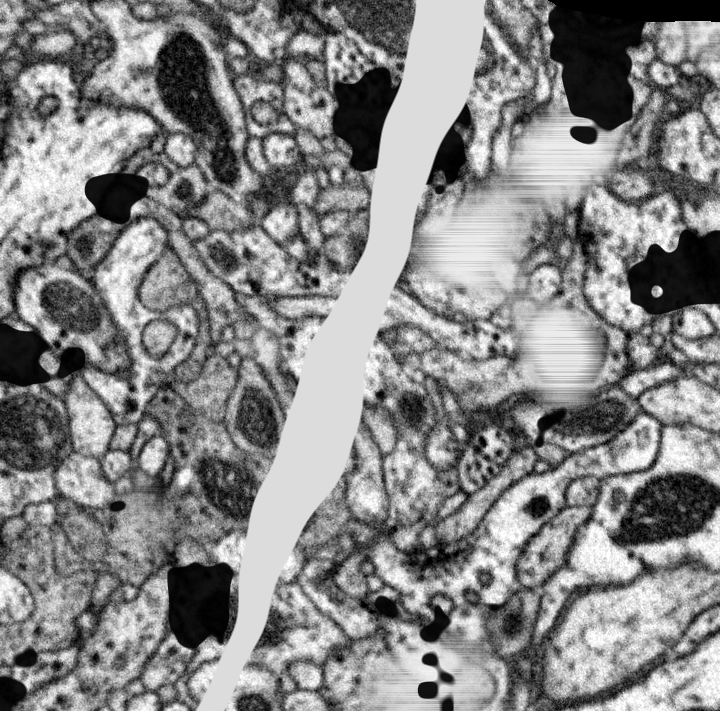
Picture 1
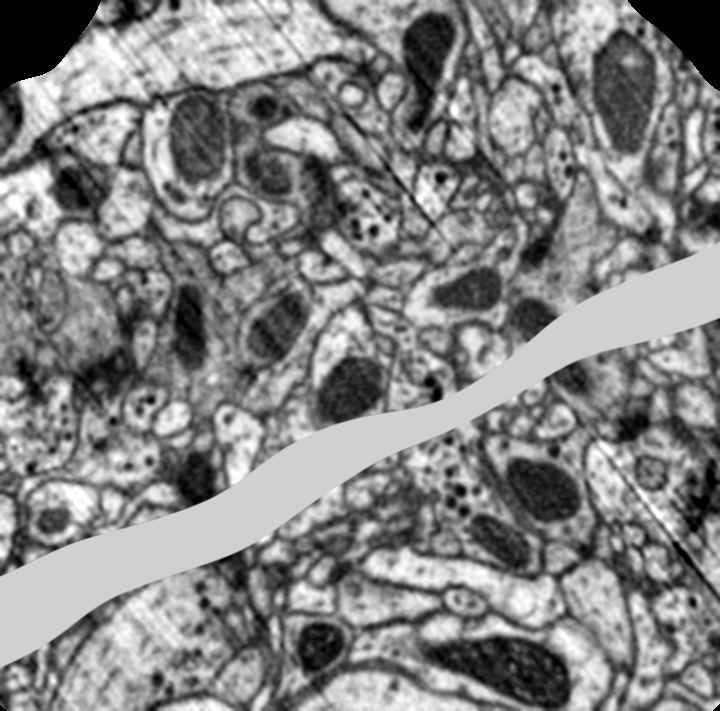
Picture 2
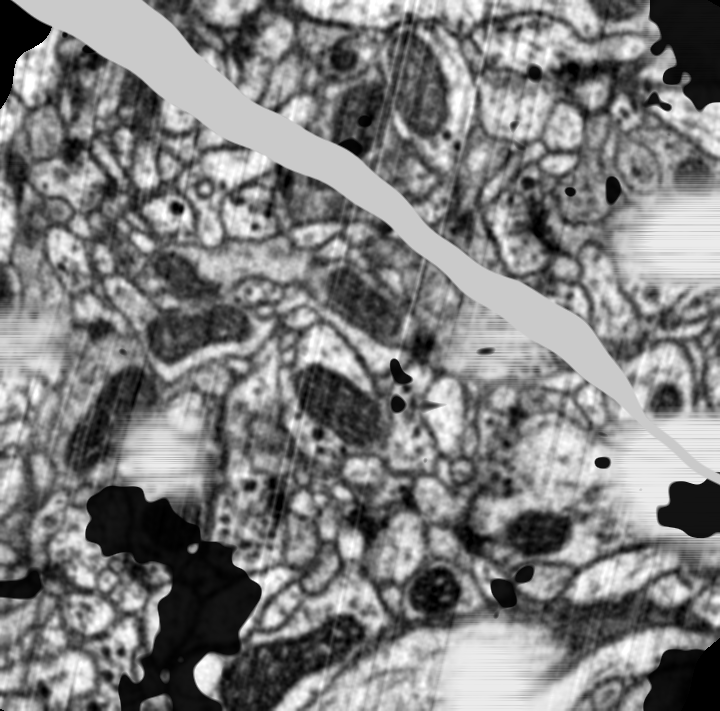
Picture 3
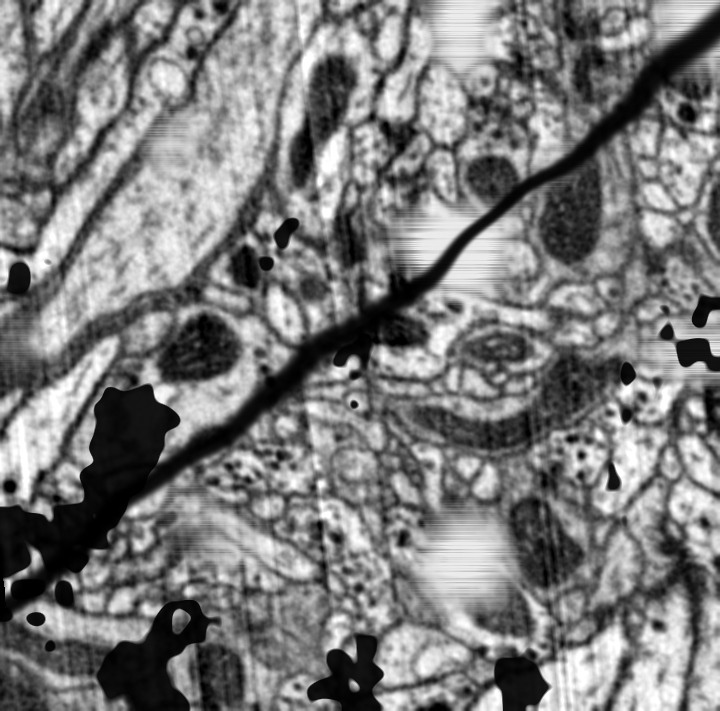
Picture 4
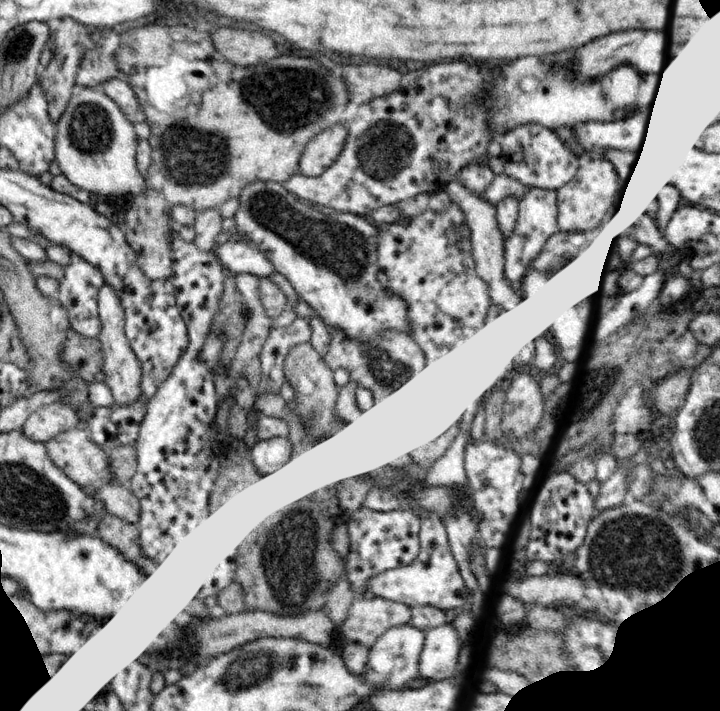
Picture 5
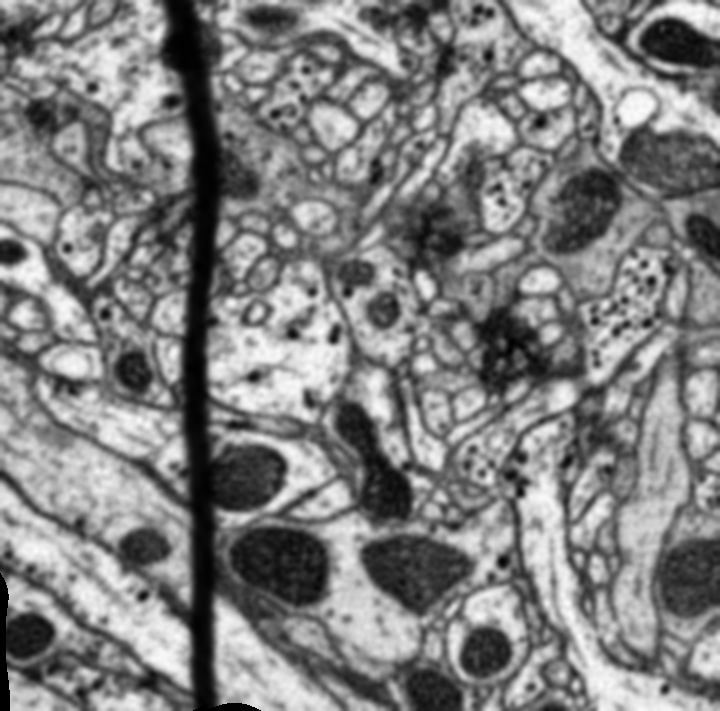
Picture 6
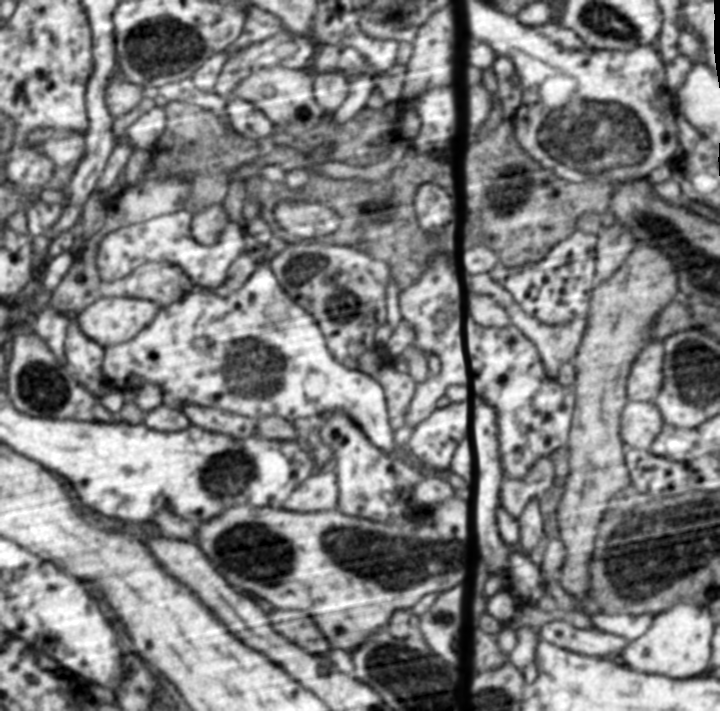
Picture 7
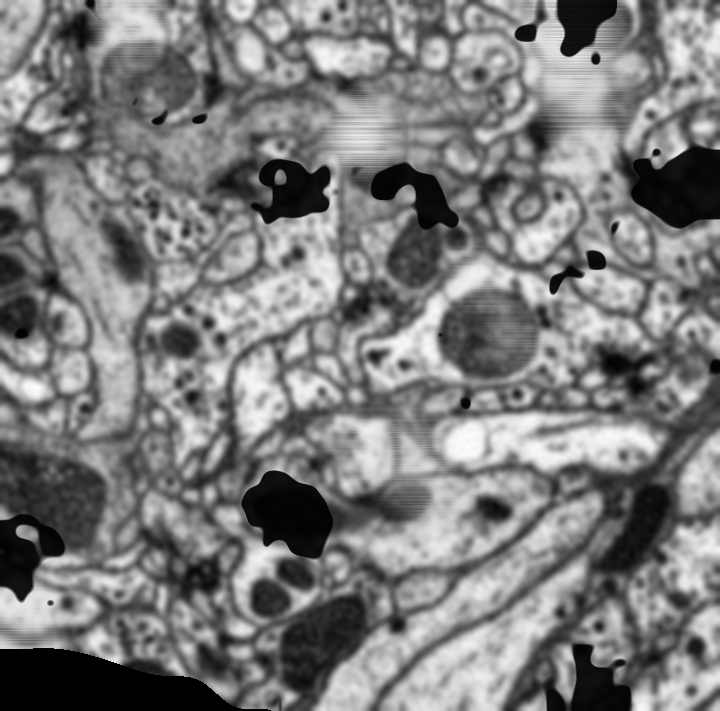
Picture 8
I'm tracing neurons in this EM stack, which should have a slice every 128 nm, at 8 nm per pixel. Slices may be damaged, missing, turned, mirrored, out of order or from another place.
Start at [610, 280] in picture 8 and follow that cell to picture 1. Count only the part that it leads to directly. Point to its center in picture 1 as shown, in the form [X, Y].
[684, 400]

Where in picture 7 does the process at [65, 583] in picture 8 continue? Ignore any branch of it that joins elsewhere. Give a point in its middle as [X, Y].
[593, 643]

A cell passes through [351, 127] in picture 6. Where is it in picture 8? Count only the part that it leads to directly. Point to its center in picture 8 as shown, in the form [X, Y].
[480, 59]

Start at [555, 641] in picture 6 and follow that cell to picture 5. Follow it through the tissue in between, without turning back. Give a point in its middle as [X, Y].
[25, 129]

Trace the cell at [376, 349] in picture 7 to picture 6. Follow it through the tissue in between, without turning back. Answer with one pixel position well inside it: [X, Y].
[435, 405]

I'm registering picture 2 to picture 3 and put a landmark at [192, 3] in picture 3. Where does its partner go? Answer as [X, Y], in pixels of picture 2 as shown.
[393, 12]

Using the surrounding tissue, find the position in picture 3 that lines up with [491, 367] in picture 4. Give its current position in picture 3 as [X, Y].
[272, 317]

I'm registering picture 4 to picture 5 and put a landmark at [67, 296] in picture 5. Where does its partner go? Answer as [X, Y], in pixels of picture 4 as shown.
[246, 588]

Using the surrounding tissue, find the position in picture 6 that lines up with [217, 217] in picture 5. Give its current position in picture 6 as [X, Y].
[432, 507]

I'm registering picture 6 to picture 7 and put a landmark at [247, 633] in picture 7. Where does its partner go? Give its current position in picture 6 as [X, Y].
[263, 637]

